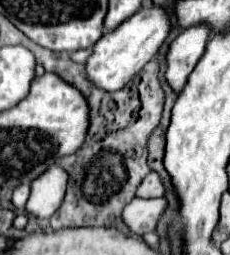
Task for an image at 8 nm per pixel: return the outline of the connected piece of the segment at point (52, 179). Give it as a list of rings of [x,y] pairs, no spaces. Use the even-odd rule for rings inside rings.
[[[54,165],[32,181],[32,191],[26,201],[26,211],[36,217],[50,217],[62,203],[66,193],[66,171]]]

